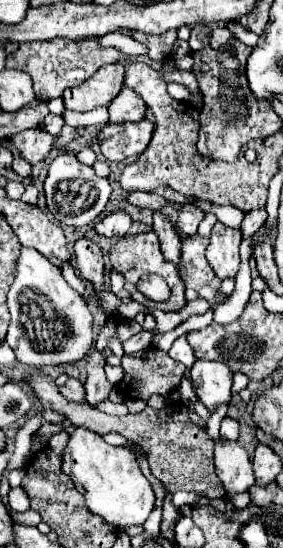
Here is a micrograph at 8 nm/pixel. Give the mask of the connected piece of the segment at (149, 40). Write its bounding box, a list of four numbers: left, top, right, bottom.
[131,31,177,61]

